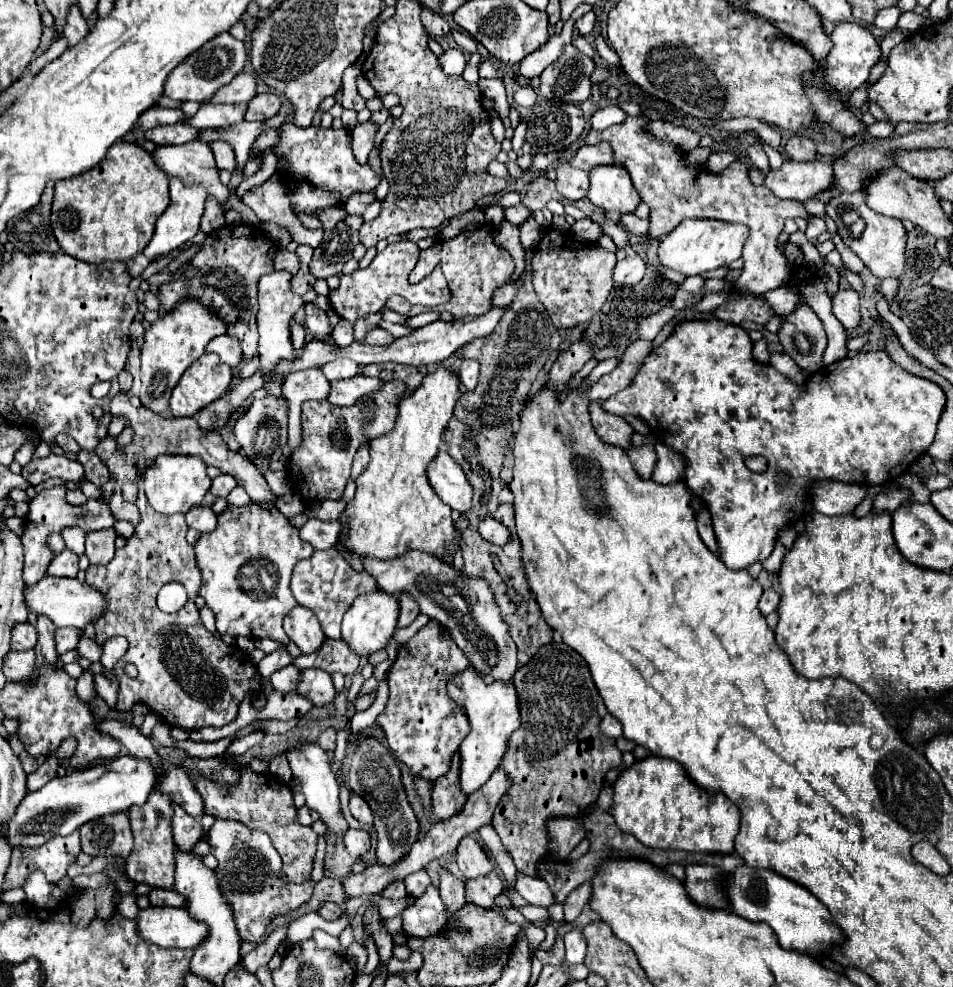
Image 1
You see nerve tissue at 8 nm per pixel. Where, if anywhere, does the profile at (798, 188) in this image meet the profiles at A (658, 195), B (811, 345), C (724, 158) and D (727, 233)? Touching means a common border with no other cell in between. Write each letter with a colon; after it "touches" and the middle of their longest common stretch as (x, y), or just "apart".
A: touches (780, 197)
B: apart
C: apart
D: apart

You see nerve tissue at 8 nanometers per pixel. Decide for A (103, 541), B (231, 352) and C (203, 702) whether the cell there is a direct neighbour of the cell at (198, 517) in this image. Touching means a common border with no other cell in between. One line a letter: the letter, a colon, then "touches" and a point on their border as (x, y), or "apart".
A: apart
B: apart
C: touches (185, 521)

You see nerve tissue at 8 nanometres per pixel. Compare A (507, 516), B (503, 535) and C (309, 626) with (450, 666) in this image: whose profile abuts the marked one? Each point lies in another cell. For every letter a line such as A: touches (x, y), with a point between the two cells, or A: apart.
A: apart
B: apart
C: apart

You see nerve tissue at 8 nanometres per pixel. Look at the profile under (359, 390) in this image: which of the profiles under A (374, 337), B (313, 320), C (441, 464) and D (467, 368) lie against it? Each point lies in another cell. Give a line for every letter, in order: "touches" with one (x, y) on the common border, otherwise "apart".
A: apart
B: apart
C: apart
D: apart

